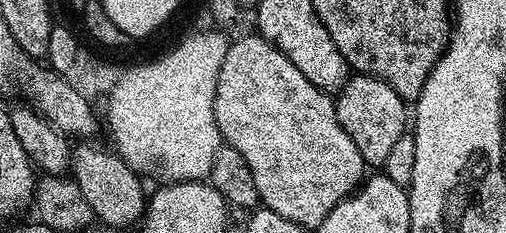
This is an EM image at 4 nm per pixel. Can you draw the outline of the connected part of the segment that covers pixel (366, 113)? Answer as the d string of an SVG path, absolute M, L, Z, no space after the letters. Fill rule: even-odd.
M360 73L347 78L347 86L334 98L337 119L353 139L357 151L361 151L361 159L364 166L382 167L385 159L389 159L389 150L397 144L403 133L409 129L409 105L403 97L376 77L370 77L368 73Z

